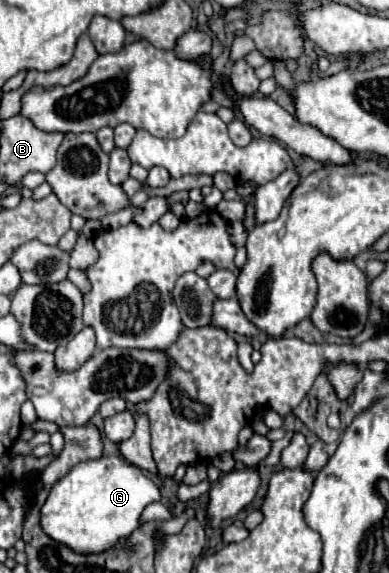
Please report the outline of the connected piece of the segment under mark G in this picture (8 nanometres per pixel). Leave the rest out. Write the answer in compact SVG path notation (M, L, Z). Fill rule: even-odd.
M101 456L97 460L79 462L51 486L41 506L41 528L49 538L75 552L103 552L115 546L121 536L129 536L141 526L139 516L143 508L157 500L159 490L141 468L119 456Z

